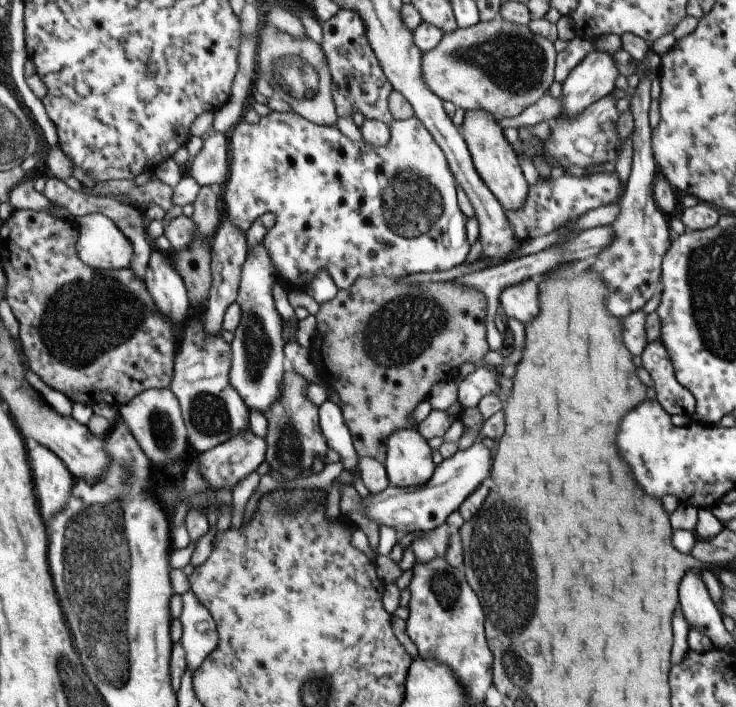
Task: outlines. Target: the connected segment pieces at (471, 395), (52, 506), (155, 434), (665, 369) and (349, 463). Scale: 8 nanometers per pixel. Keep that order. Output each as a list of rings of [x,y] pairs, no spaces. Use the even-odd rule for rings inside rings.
[[[479,367],[456,383],[456,400],[461,408],[475,407],[483,395],[498,390],[494,374],[493,368]]]
[[[25,440],[25,448],[39,502],[39,514],[47,522],[53,512],[63,508],[73,480],[51,450],[39,446],[35,440]]]
[[[169,388],[147,389],[140,392],[131,401],[118,406],[118,414],[130,428],[135,440],[139,442],[145,456],[153,462],[153,466],[159,466],[159,471],[182,458],[188,440],[178,400]]]
[[[659,338],[648,342],[640,354],[643,367],[653,381],[656,402],[668,414],[691,416],[694,411],[693,395],[674,377],[674,370],[667,350]]]
[[[328,399],[317,407],[320,433],[326,445],[333,449],[343,465],[343,471],[355,470],[358,456],[352,445],[351,435],[342,417],[342,409]]]

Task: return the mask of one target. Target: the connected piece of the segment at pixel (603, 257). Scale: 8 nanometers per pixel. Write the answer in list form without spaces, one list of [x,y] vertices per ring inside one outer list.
[[[647,75],[640,77],[629,97],[628,108],[634,122],[630,134],[633,146],[633,164],[631,164],[631,174],[629,174],[627,186],[625,186],[625,194],[619,200],[621,212],[615,218],[615,222],[611,224],[611,228],[615,230],[611,248],[613,248],[619,264],[611,264],[611,248],[605,248],[603,252],[599,252],[595,262],[591,264],[591,270],[603,276],[607,290],[609,290],[605,308],[609,310],[609,314],[613,314],[617,318],[625,318],[630,312],[641,309],[651,296],[659,296],[661,292],[661,286],[659,286],[660,264],[672,239],[665,216],[657,210],[657,206],[651,198],[651,184],[654,175],[657,174],[651,150],[652,130],[647,122],[647,111],[649,102],[651,102],[649,97],[651,81]]]

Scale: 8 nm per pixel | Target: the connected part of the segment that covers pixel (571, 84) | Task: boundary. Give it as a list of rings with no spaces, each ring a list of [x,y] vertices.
[[[591,49],[560,83],[562,96],[558,100],[563,109],[559,115],[574,117],[592,102],[609,95],[617,75],[611,53]]]

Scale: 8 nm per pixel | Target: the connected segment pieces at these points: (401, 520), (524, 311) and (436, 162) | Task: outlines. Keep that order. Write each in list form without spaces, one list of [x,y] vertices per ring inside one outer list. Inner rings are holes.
[[[473,443],[469,448],[458,450],[453,456],[443,459],[422,485],[387,487],[376,495],[360,499],[363,510],[378,526],[384,524],[394,528],[400,536],[408,532],[432,530],[445,522],[449,514],[457,511],[465,498],[489,476],[489,460],[489,449],[482,443]]]
[[[523,280],[501,289],[498,296],[499,310],[509,318],[527,324],[537,316],[537,286],[533,280]]]
[[[292,110],[294,114],[278,113],[272,111],[261,117],[257,123],[249,124],[244,120],[234,124],[227,136],[228,139],[228,175],[220,201],[226,218],[245,235],[251,223],[262,214],[275,215],[274,225],[267,231],[262,240],[271,262],[276,268],[277,280],[282,289],[289,293],[293,291],[303,292],[303,286],[310,281],[319,271],[325,271],[333,281],[337,289],[345,289],[357,277],[387,277],[403,281],[409,274],[419,272],[433,272],[449,270],[453,266],[459,266],[465,260],[469,246],[465,231],[465,215],[461,213],[455,199],[455,184],[453,184],[452,172],[449,170],[446,158],[442,150],[435,144],[428,130],[414,116],[408,119],[391,119],[387,125],[390,138],[387,146],[371,145],[363,139],[351,141],[337,130],[335,125],[321,126],[306,121]]]

